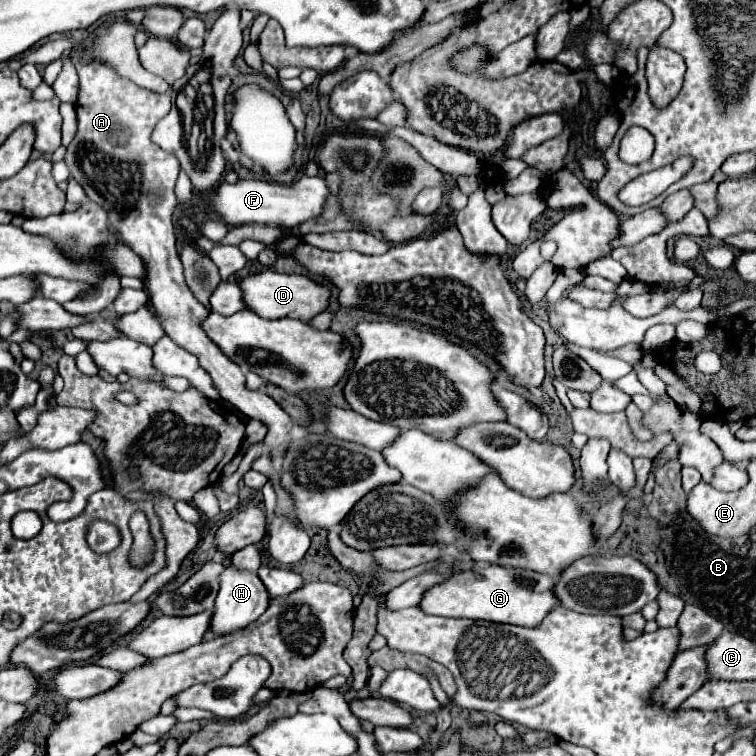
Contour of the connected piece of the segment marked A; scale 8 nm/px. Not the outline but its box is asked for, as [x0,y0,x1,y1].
[65,46,293,460]

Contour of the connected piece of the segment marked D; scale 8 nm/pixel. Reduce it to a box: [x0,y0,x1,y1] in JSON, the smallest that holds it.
[239,270,331,322]

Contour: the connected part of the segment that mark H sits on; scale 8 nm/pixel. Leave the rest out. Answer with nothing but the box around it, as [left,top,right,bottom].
[211,564,271,636]

